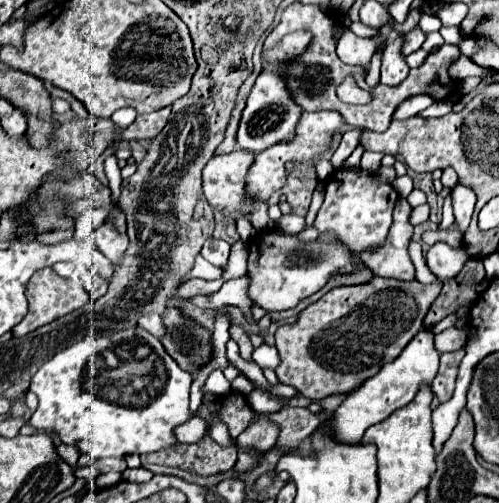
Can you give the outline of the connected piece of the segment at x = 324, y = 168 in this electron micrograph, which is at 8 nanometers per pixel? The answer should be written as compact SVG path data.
M321 158L316 166L316 173L320 181L325 181L334 173L334 168L332 167L330 161L325 158Z

